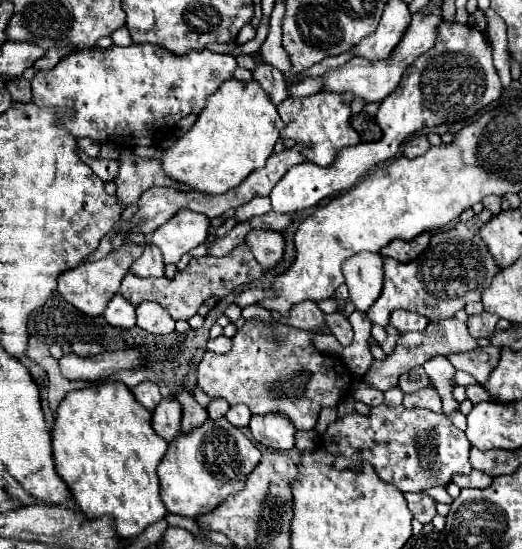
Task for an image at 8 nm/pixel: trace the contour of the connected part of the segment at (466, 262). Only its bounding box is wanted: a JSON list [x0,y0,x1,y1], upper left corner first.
[368,211,500,327]

